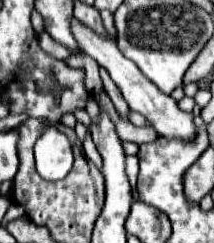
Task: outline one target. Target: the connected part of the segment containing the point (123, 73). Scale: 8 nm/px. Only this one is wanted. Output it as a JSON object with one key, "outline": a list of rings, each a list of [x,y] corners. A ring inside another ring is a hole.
{"outline":[[[73,18],[73,36],[77,36],[77,42],[83,46],[83,50],[93,60],[97,60],[99,66],[103,66],[109,72],[111,80],[121,90],[121,94],[123,94],[125,102],[129,104],[129,108],[133,112],[143,114],[159,134],[163,134],[163,136],[179,136],[179,138],[191,138],[193,136],[193,128],[195,128],[193,114],[187,114],[187,112],[179,110],[177,102],[171,96],[161,94],[159,88],[153,86],[153,82],[145,80],[145,76],[141,76],[141,70],[129,58],[125,58],[119,52],[115,40],[101,40],[99,36],[93,36],[93,32],[89,32],[89,28],[81,28],[81,24],[77,24],[75,18]]]}

